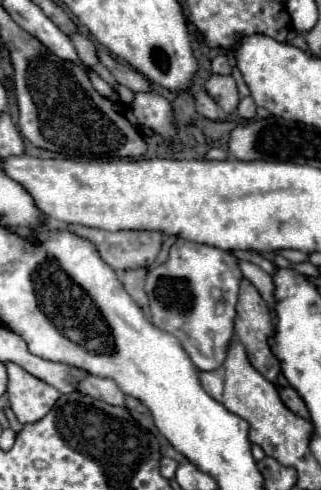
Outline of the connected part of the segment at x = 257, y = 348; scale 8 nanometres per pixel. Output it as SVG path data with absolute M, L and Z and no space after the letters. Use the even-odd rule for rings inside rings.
M242 278L242 282L240 282L240 296L238 296L238 304L236 304L234 332L238 334L238 340L246 346L250 364L252 364L262 376L266 376L266 380L274 382L276 376L280 374L280 362L276 360L276 356L272 354L272 350L270 350L270 346L268 346L268 338L274 334L274 324L272 324L272 318L270 318L268 304L262 300L262 296L260 296L258 290L252 286L252 282L246 280L246 278Z

